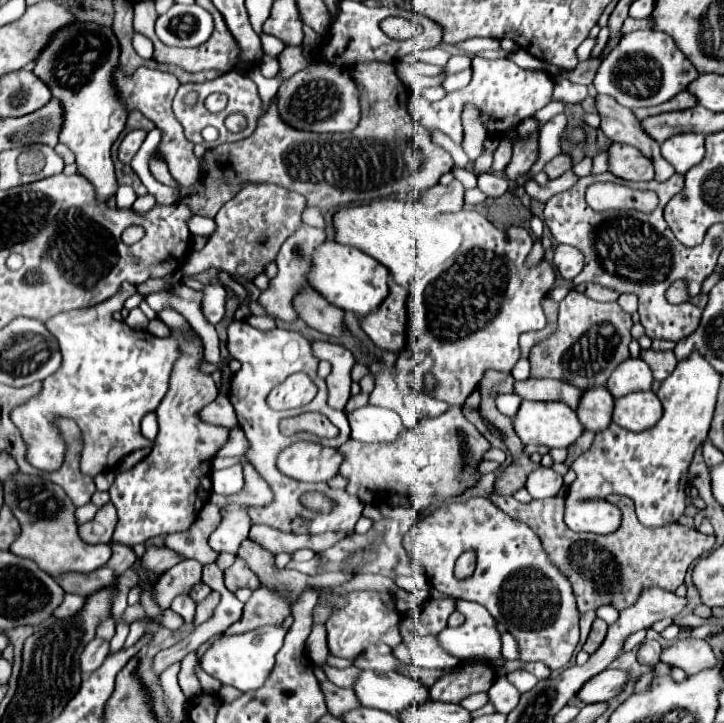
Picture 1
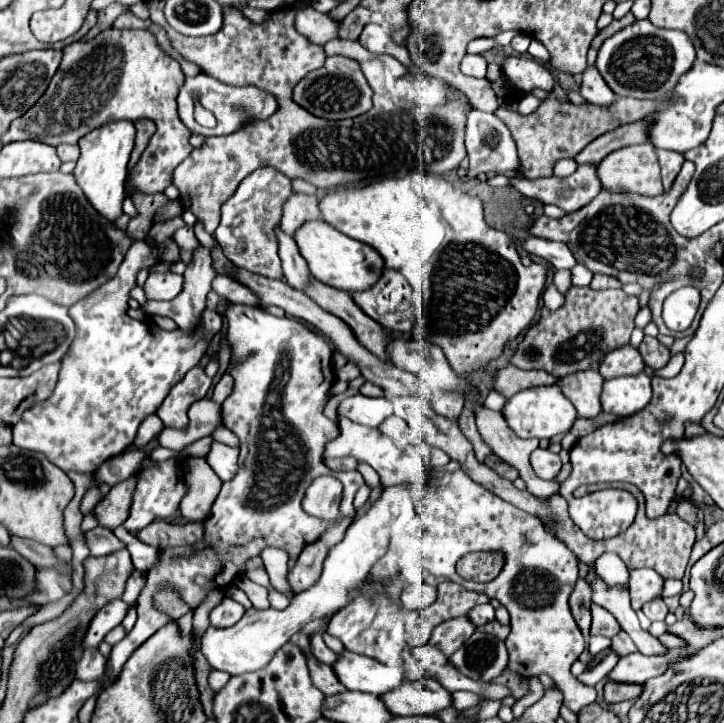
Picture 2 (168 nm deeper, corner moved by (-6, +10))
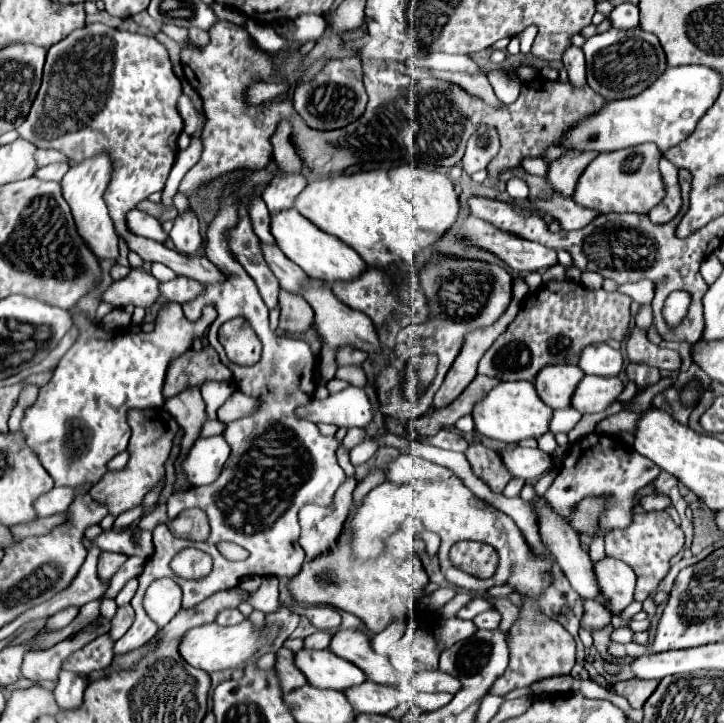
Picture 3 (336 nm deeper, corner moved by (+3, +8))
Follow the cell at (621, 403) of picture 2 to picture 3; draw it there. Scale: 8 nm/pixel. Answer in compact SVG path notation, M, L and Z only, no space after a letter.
M584 376L572 396L572 408L582 414L596 414L604 412L610 404L618 402L618 396L624 392L624 382L620 378L604 378L604 376Z

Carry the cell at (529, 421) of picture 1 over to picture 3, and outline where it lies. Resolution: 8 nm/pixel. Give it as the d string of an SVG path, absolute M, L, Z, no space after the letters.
M502 382L496 388L490 390L490 394L476 404L472 410L474 416L474 428L496 440L496 442L506 442L506 444L518 444L524 438L540 438L550 430L550 420L552 420L552 408L546 406L534 388L532 382Z

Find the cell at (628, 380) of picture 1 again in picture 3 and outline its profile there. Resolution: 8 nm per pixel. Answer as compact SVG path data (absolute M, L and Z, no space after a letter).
M598 344L598 346L588 346L582 352L578 366L586 374L618 376L624 370L624 358L620 350L614 350L608 344Z

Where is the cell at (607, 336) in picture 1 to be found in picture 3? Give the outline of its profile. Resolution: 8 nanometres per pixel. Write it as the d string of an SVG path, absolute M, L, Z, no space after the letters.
M548 282L544 288L530 292L516 314L514 322L500 334L478 364L478 374L496 376L500 380L534 382L538 370L550 364L578 364L586 346L604 344L608 340L622 342L630 330L632 300L620 292L592 292L578 282Z

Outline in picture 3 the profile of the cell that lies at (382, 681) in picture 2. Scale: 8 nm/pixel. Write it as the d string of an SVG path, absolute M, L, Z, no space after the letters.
M302 648L294 662L306 674L308 682L316 688L328 688L328 690L348 690L354 686L360 686L366 682L366 674L358 670L352 662L346 662L344 658L338 658L330 650L306 650Z

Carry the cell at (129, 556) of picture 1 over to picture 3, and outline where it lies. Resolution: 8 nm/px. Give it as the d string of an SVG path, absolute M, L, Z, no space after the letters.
M114 552L100 554L100 558L98 558L98 578L108 582L126 560L128 560L126 554L114 554Z

